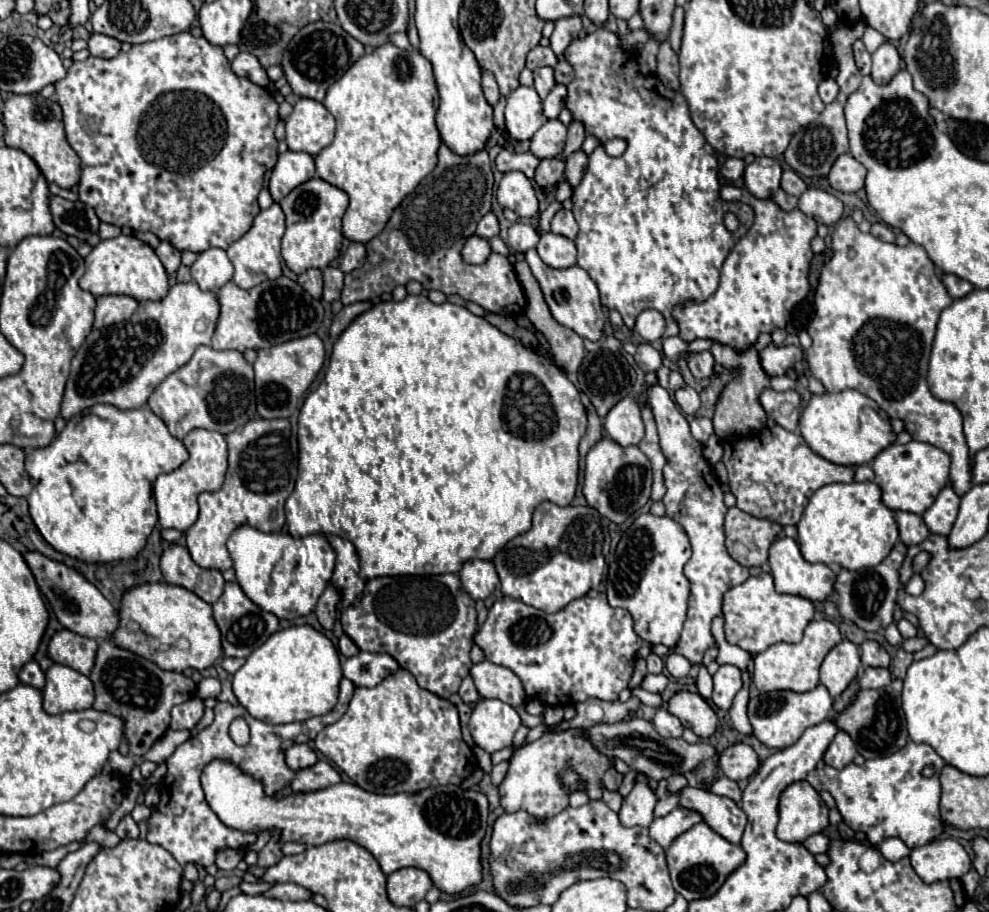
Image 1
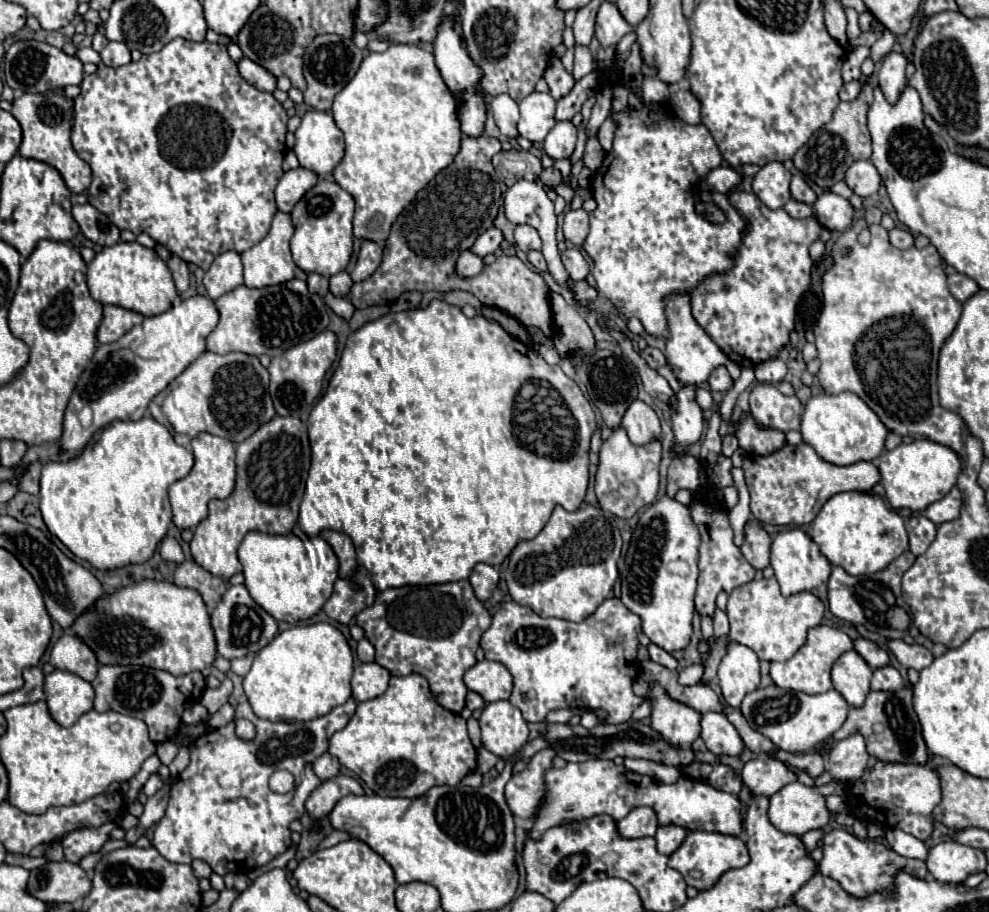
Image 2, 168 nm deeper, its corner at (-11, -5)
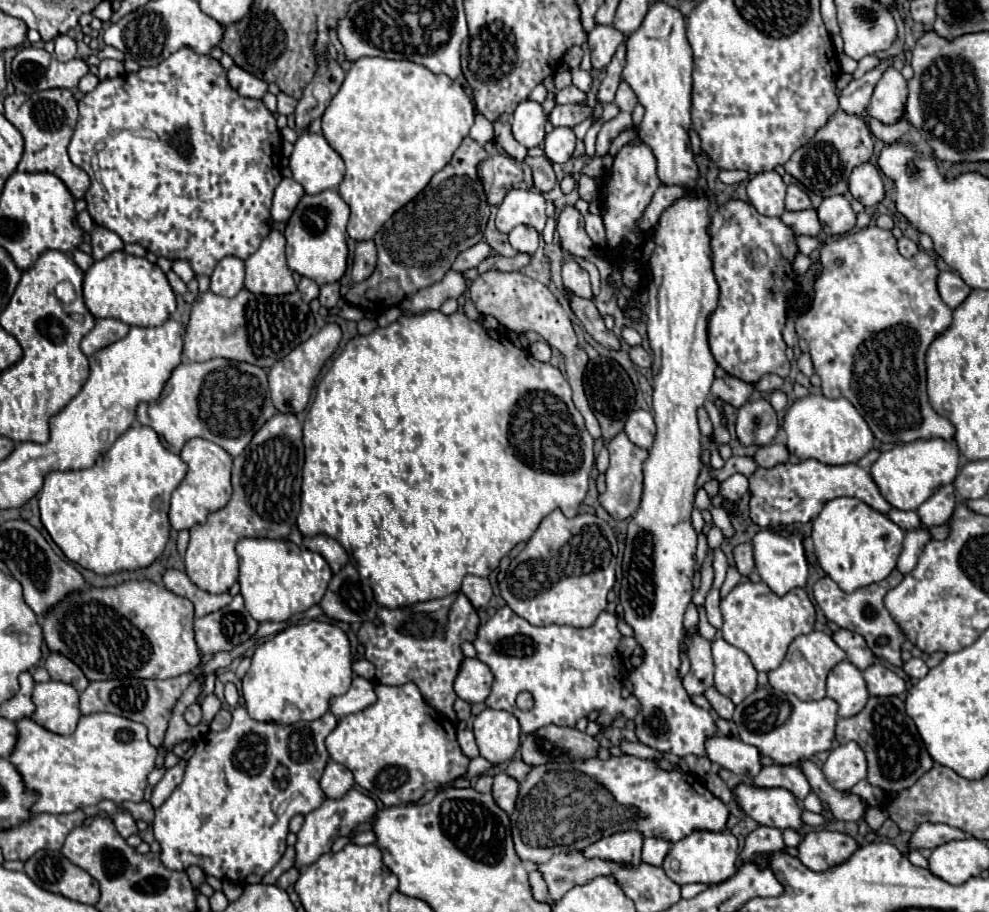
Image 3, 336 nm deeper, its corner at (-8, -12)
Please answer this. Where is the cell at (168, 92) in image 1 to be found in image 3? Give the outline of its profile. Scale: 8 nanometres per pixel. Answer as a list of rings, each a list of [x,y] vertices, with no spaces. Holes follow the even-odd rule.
[[[181,48],[157,66],[141,68],[135,74],[121,74],[111,80],[101,80],[95,90],[91,90],[79,100],[79,120],[69,144],[69,158],[75,166],[83,168],[91,178],[85,202],[91,218],[99,226],[105,226],[115,234],[119,234],[123,242],[137,242],[155,256],[163,256],[169,260],[187,260],[197,276],[199,274],[209,276],[215,264],[225,256],[235,256],[241,260],[249,258],[249,254],[253,254],[271,232],[271,214],[269,214],[271,198],[273,190],[281,182],[281,172],[279,172],[281,132],[277,128],[277,120],[261,100],[245,98],[237,90],[233,90],[231,84],[227,82],[227,70],[219,64],[219,60],[211,56],[199,56],[189,48]]]

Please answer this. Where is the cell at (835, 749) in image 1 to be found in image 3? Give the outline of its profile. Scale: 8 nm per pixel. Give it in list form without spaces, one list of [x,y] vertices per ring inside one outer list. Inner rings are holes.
[[[847,742],[831,750],[823,764],[823,774],[835,790],[849,790],[867,776],[865,752],[857,742]]]

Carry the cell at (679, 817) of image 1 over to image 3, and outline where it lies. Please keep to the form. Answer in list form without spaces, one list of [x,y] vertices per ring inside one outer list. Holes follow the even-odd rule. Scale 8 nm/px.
[[[645,838],[641,860],[649,862],[653,866],[661,866],[665,856],[667,856],[667,852],[669,852],[669,846],[671,844],[665,838]]]

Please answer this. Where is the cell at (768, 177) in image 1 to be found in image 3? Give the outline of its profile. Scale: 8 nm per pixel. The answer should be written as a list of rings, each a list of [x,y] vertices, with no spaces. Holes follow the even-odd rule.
[[[761,172],[747,184],[749,202],[763,216],[781,216],[785,212],[787,184],[777,172]]]

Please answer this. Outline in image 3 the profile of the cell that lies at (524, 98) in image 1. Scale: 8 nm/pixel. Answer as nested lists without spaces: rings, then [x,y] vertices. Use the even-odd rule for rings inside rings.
[[[525,100],[515,110],[515,122],[513,122],[513,136],[519,144],[525,148],[539,146],[545,138],[545,112],[541,104],[533,100]]]

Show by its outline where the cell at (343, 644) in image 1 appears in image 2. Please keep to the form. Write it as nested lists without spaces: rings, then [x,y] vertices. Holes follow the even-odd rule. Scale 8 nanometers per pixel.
[[[362,639],[358,641],[358,647],[356,647],[356,655],[362,663],[372,663],[374,661],[374,647],[370,645],[368,639]]]

